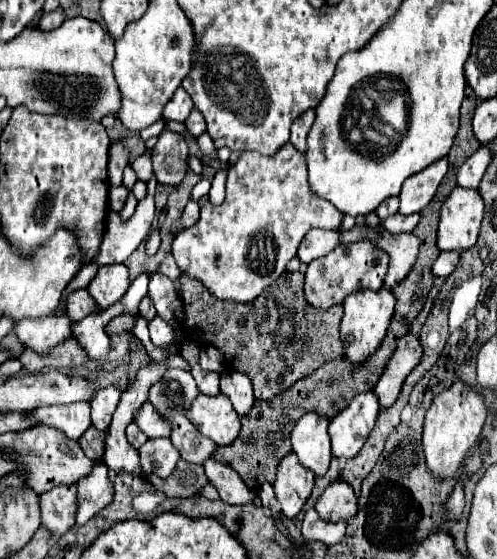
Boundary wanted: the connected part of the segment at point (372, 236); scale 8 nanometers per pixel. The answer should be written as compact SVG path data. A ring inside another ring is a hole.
M355 225L349 231L339 233L341 243L349 243L349 239L367 239L377 249L389 255L389 269L385 275L385 287L395 287L401 279L407 277L409 269L413 267L417 253L419 253L419 239L413 233L389 233L383 225L369 227L369 225Z

